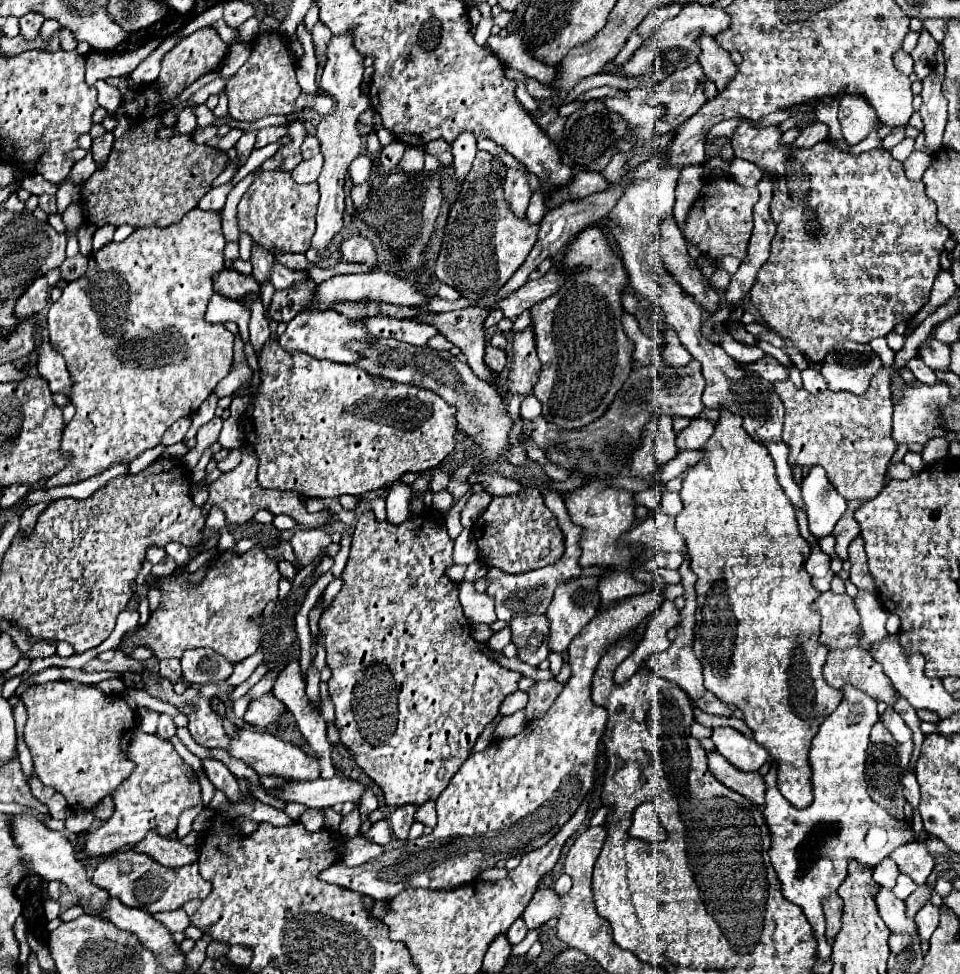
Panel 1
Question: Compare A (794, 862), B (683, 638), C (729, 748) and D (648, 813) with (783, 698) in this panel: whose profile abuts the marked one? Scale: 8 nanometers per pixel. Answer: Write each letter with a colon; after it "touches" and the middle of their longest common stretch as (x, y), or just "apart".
A: touches (808, 764)
B: touches (693, 636)
C: touches (762, 746)
D: apart

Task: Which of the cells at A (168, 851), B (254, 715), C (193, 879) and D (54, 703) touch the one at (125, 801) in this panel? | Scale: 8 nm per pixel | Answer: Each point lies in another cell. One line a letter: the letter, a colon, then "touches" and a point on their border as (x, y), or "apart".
A: touches (147, 834)
B: apart
C: touches (108, 855)
D: touches (131, 759)

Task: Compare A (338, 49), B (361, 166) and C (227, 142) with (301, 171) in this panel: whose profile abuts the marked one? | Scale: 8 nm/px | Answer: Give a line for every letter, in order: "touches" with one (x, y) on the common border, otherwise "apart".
A: touches (322, 166)
B: apart
C: apart

